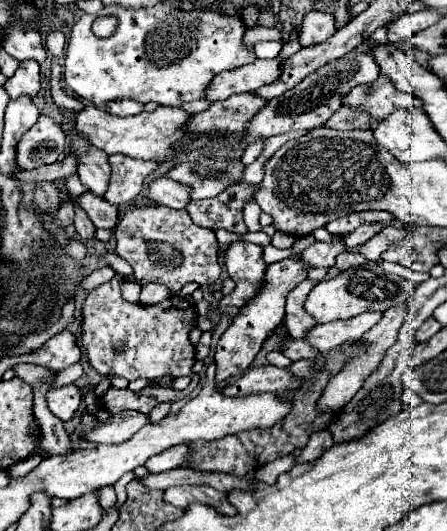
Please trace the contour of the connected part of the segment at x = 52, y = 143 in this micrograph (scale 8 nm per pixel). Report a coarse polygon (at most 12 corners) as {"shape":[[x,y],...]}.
{"shape":[[41,115],[21,137],[23,169],[51,165],[65,151],[67,135]]}

